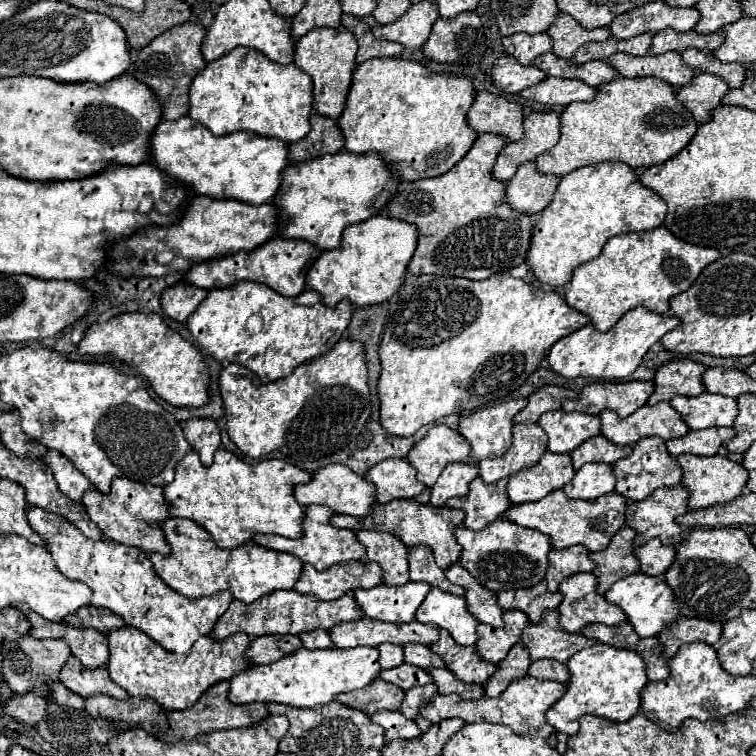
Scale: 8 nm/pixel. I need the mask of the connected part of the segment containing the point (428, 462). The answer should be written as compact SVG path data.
M444 424L430 428L428 434L410 450L406 460L414 464L418 480L424 482L428 488L436 484L440 472L452 462L478 466L478 462L472 458L472 448L468 446L468 440L460 432Z

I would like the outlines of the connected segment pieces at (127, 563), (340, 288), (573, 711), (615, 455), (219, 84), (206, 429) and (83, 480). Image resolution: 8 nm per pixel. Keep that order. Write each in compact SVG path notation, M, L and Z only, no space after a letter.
M30 508L28 522L32 530L36 530L36 534L40 534L48 542L48 550L56 562L56 568L66 578L80 580L92 588L92 606L108 608L110 612L118 614L128 626L134 626L140 632L148 634L168 652L182 656L188 654L194 648L198 636L208 636L216 620L234 600L228 590L202 598L182 598L182 594L176 594L176 590L172 590L158 578L144 550L112 540L94 542L62 516L46 512L44 508Z
M376 214L364 222L348 226L342 232L342 244L316 258L308 270L306 286L316 290L328 308L334 308L342 298L348 298L356 306L380 304L402 286L416 242L418 234L414 224Z
M594 644L592 648L576 652L568 660L570 682L566 686L566 694L546 712L548 722L568 736L580 730L580 716L594 714L614 722L626 722L634 714L640 712L640 694L644 686L650 682L644 670L644 658L634 650L620 650L608 644Z
M596 436L586 440L582 446L578 446L574 452L570 452L572 466L578 470L586 462L604 462L604 464L614 464L622 458L626 458L632 452L632 446L618 446L606 440L604 436Z
M234 48L222 58L206 64L206 68L194 78L190 86L190 110L188 116L202 126L206 126L214 136L224 136L238 130L248 130L258 136L268 136L292 144L302 140L310 132L308 116L312 112L312 80L306 72L296 68L294 64L282 66L268 60L262 52L252 48Z
M192 418L184 426L184 434L192 450L198 452L204 466L212 464L214 452L222 446L220 442L220 430L214 420L208 418Z
M50 450L44 456L44 462L52 470L60 492L72 502L82 502L82 496L92 488L92 482L88 482L88 478L80 474L80 470L76 470L74 464L56 450Z

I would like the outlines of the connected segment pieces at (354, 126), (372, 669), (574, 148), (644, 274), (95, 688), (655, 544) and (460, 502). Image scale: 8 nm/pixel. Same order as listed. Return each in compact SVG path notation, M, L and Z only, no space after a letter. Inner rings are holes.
M374 58L356 66L352 86L346 98L338 126L344 134L344 150L352 154L378 152L398 182L414 182L432 176L442 176L456 166L476 140L476 132L466 124L466 112L472 106L474 88L466 78L448 78L430 72L426 66L400 58Z
M358 646L350 650L330 648L330 650L306 650L300 648L286 658L272 662L268 666L256 666L248 672L236 674L230 680L228 698L234 704L250 704L250 702L278 702L298 708L312 708L322 706L336 700L342 692L352 692L366 688L380 676L380 662L378 662L378 648Z
M616 78L604 86L596 88L596 98L590 102L572 102L560 114L560 140L548 152L536 158L536 166L540 174L554 174L558 178L570 174L576 168L588 164L600 164L604 160L610 162L624 162L630 168L650 168L654 164L662 164L676 156L696 134L698 124L694 122L692 114L676 102L674 88L658 78Z
M664 226L646 232L618 234L606 242L596 260L574 270L572 280L566 284L566 304L586 314L598 332L608 332L622 314L636 306L644 306L656 314L666 314L670 298L688 290L702 268L718 258L720 252L716 248L694 246L678 240Z
M70 656L70 660L66 662L66 666L62 668L60 682L66 688L70 688L72 692L80 694L82 698L88 698L92 694L108 694L108 696L112 696L116 700L130 698L126 690L122 690L116 682L110 680L106 668L88 670L74 656Z
M652 538L644 546L638 546L634 552L640 560L640 570L650 576L662 576L668 566L672 564L672 558L676 558L674 546L664 546L660 538Z
M478 476L470 482L470 492L464 498L452 498L446 506L450 508L462 508L466 512L464 526L470 530L484 530L494 520L498 520L512 502L506 494L508 478L502 478L494 484L484 484L484 480Z

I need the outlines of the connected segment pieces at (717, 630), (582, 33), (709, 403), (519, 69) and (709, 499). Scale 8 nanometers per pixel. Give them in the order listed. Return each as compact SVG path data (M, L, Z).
M680 618L680 622L672 624L670 630L664 632L664 656L672 658L682 644L690 642L706 642L710 646L718 644L722 638L722 624L710 622L702 618Z
M558 14L548 28L548 34L552 38L552 52L566 60L572 58L580 46L594 40L606 40L610 36L608 28L586 30L582 26L576 26L576 20L568 14Z
M710 392L700 396L676 396L670 400L670 404L694 430L710 426L734 426L738 416L736 398Z
M500 56L492 68L492 82L498 90L516 94L528 86L542 82L546 76L536 66L522 66L510 56Z
M682 454L678 456L678 462L682 466L682 484L690 490L690 500L688 506L692 510L696 508L708 508L708 506L716 506L716 504L726 504L734 498L738 498L744 488L746 488L746 480L748 480L748 472L744 470L742 464L736 464L724 456L692 456L692 454Z

